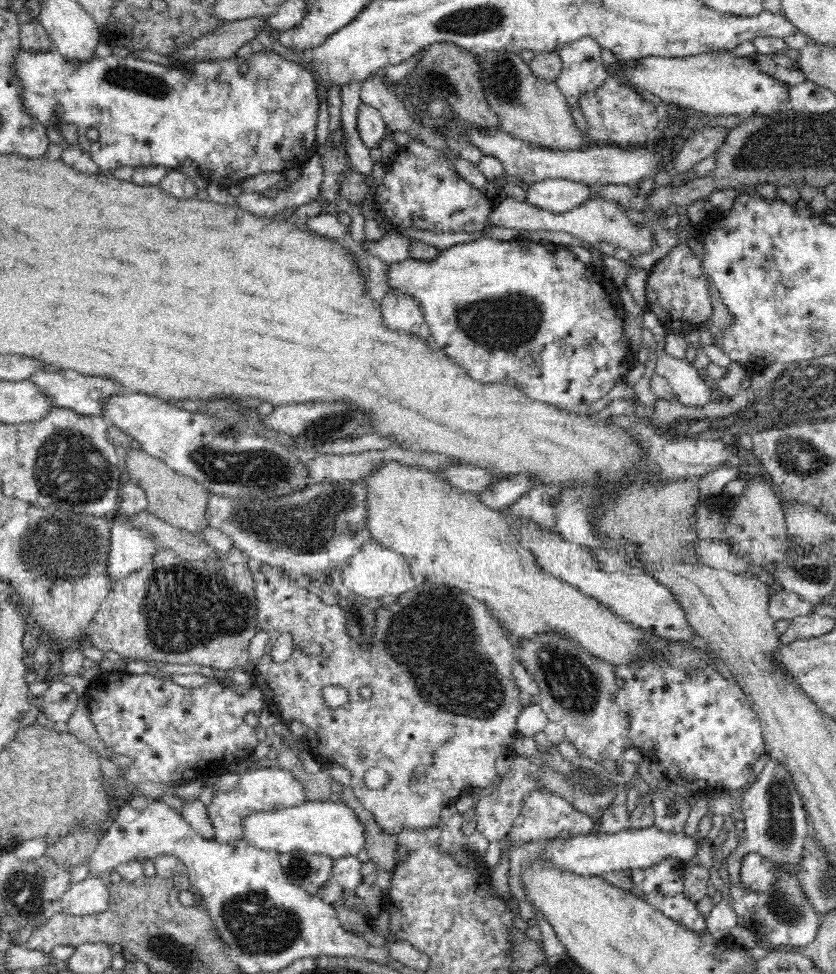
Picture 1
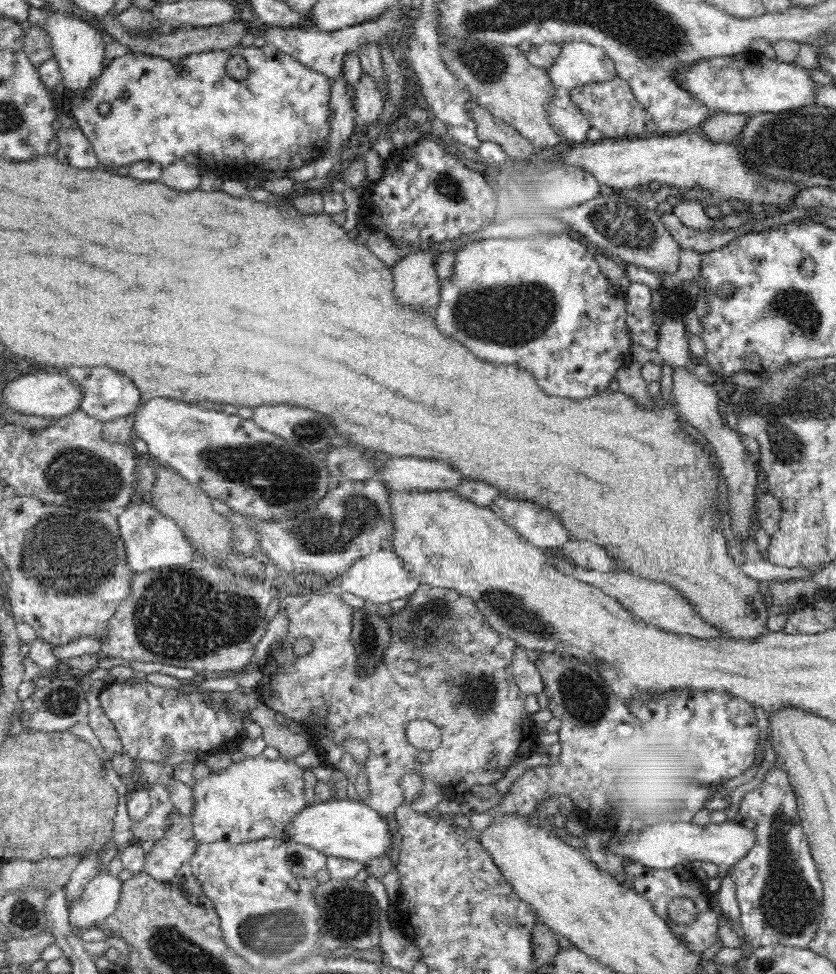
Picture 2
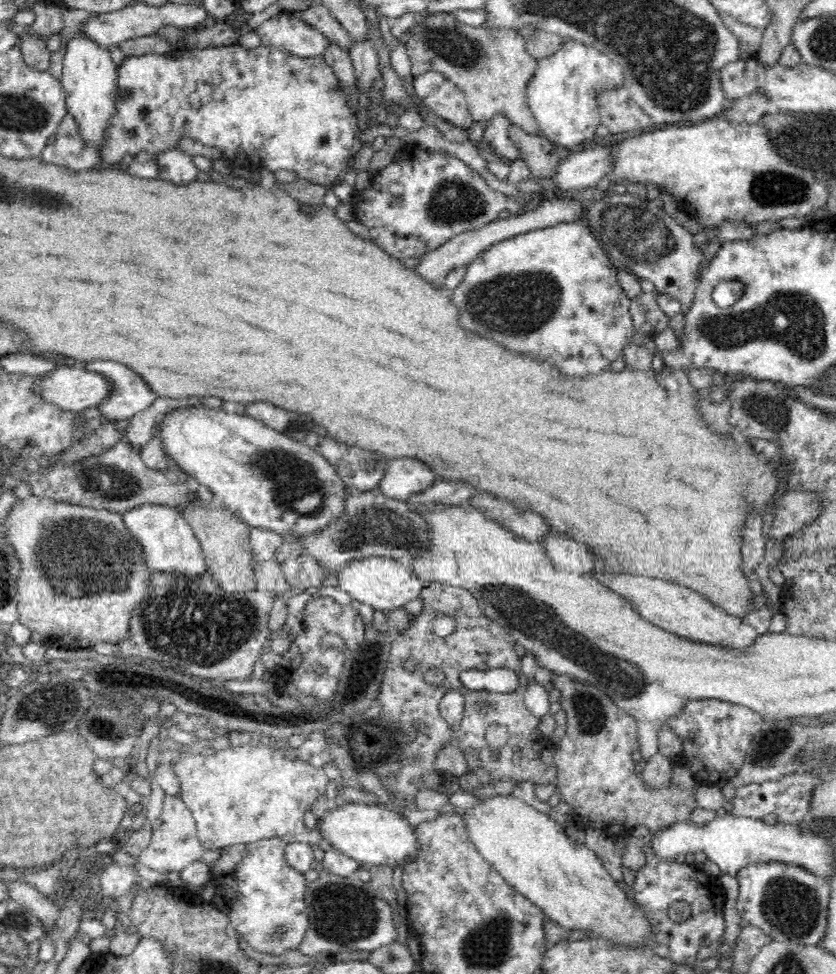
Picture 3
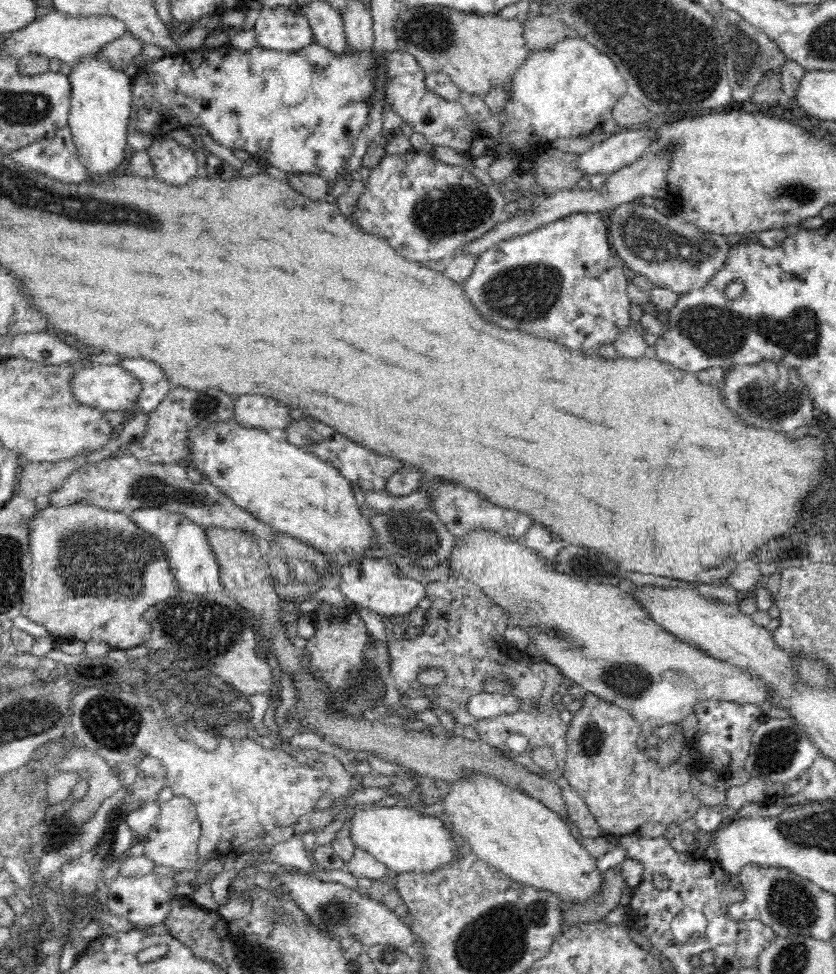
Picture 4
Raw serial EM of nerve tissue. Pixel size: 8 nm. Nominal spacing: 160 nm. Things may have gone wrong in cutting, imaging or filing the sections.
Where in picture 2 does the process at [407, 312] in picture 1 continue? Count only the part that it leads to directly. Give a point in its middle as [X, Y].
[417, 283]

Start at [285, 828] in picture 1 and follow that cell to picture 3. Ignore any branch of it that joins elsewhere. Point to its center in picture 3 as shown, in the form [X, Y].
[375, 836]

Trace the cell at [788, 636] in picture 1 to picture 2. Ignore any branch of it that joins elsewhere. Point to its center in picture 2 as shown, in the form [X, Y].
[828, 610]

